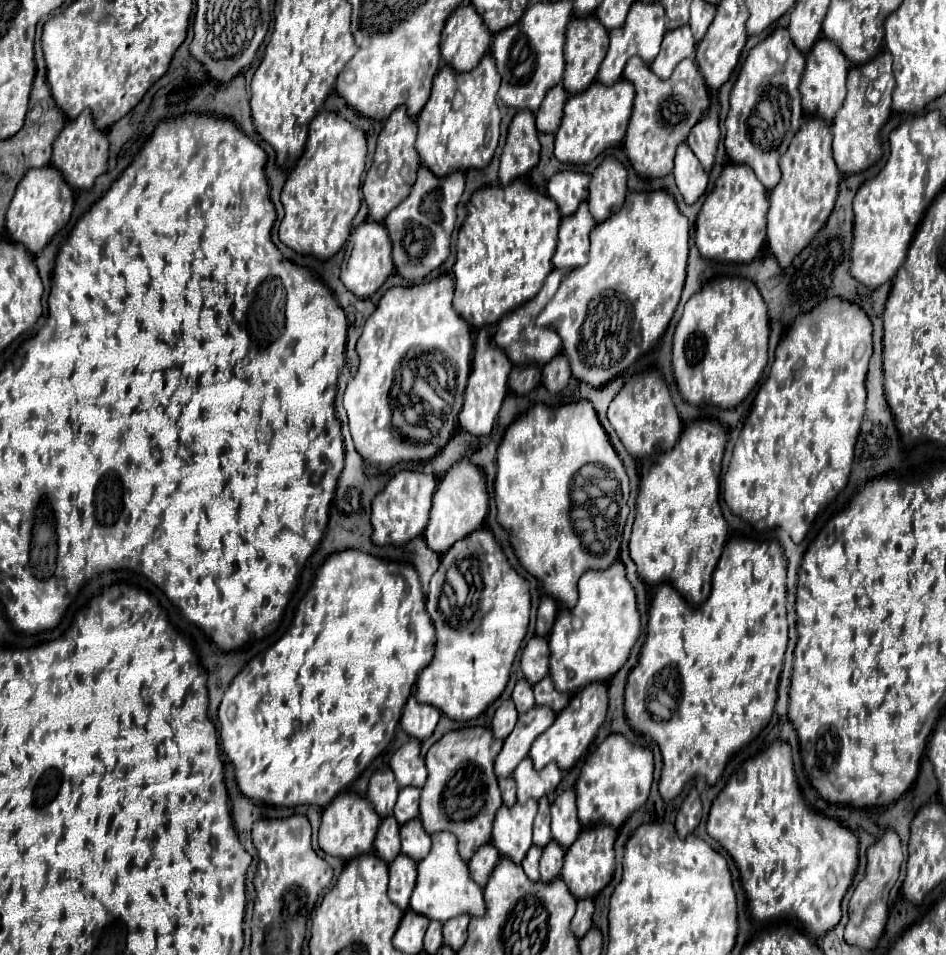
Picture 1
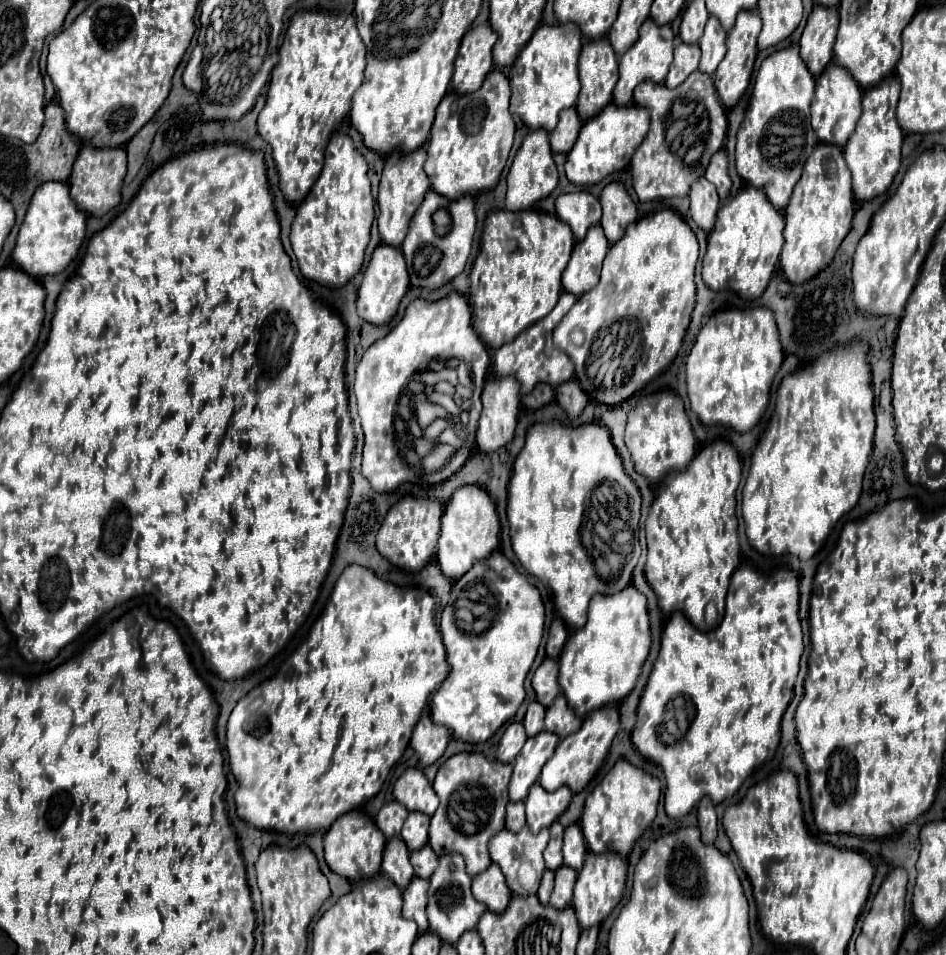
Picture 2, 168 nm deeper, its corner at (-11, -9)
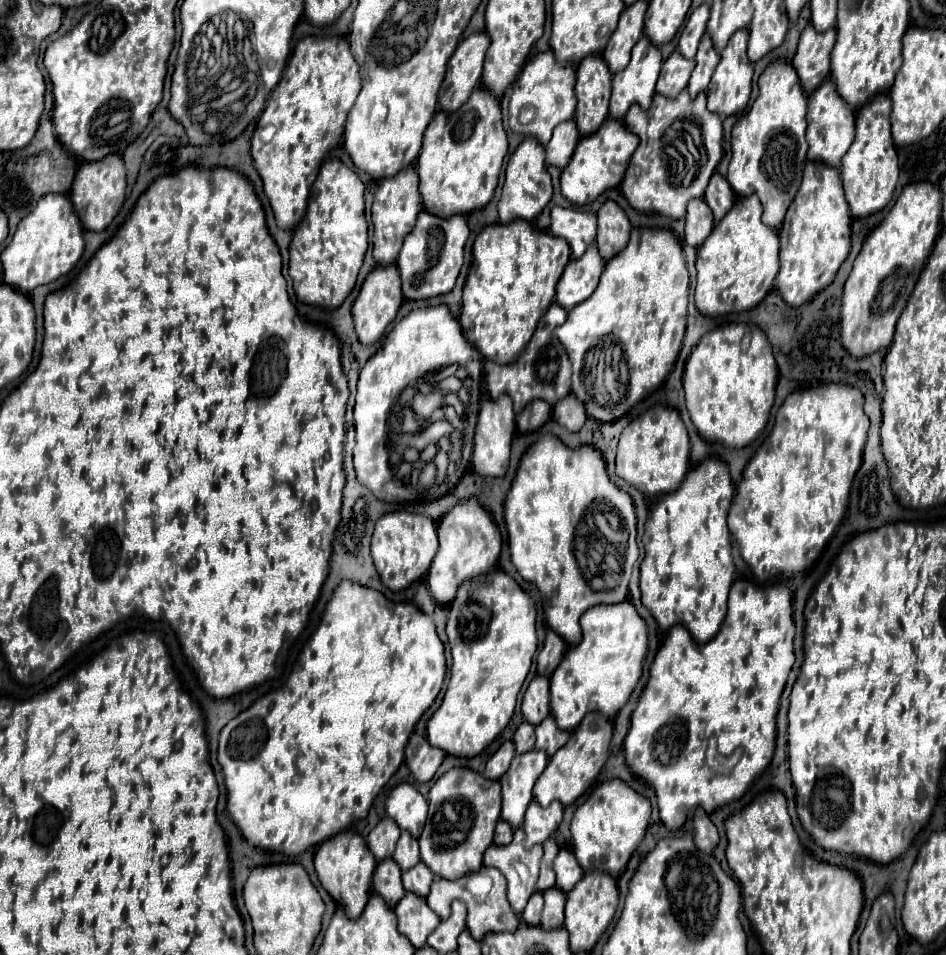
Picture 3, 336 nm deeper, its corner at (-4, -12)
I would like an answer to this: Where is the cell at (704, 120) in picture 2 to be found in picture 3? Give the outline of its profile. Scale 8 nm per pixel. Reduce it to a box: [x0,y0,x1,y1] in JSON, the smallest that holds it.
[621,90,721,218]

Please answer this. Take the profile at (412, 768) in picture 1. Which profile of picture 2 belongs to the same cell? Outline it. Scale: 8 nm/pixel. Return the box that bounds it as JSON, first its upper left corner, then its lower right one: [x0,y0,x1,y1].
[394,767,438,815]

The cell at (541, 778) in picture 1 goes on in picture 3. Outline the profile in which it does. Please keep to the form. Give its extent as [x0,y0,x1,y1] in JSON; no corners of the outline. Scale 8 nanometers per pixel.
[525,800,563,848]

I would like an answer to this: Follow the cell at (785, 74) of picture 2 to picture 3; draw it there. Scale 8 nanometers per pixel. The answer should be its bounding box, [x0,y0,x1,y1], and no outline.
[727,62,807,228]

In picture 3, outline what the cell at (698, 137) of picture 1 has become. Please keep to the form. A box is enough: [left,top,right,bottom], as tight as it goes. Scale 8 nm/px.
[705,174,735,222]

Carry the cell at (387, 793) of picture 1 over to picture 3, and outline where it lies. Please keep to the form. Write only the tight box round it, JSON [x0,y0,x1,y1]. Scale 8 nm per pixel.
[367,816,401,860]

